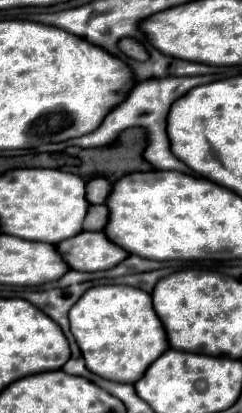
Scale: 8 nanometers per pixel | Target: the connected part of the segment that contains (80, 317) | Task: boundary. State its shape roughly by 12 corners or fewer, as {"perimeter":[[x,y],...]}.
{"perimeter":[[94,286],[70,310],[86,368],[134,384],[170,344],[152,296]]}

